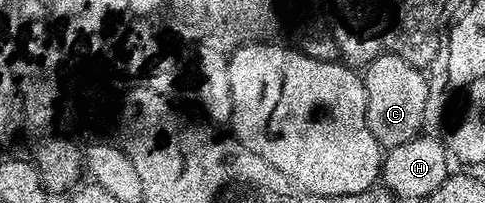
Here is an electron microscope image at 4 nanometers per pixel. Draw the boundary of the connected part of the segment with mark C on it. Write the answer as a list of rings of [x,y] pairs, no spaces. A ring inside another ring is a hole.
[[[384,51],[364,66],[365,114],[367,127],[371,127],[371,135],[382,147],[407,143],[407,139],[418,136],[422,132],[421,124],[427,121],[429,108],[429,78],[424,72],[411,63],[403,63],[399,55],[391,55]]]

